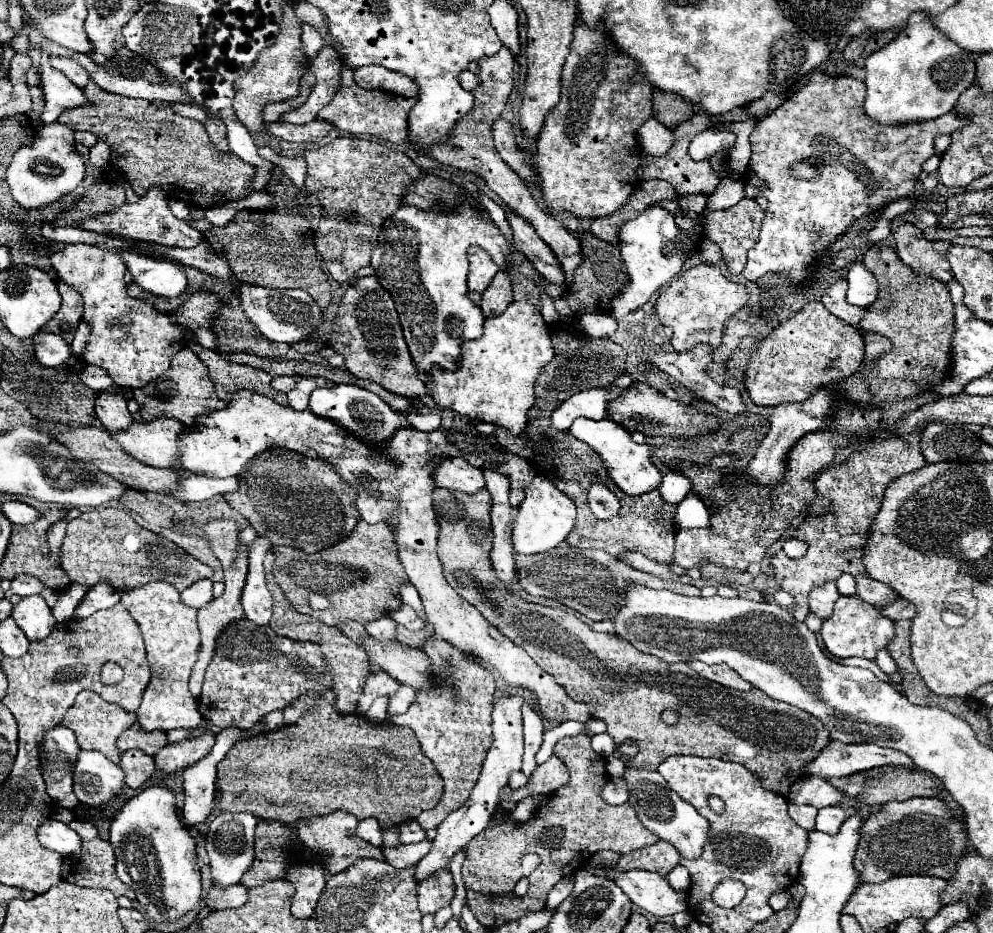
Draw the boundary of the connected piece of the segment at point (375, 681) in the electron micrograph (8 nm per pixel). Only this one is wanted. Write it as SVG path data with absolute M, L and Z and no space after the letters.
M384 671L372 673L372 675L368 677L368 683L366 683L366 687L364 687L360 699L358 699L358 709L360 709L360 713L368 711L370 703L372 703L376 697L380 697L380 695L392 697L398 689L400 689L400 683L398 683L394 677L390 677L388 673L384 673Z

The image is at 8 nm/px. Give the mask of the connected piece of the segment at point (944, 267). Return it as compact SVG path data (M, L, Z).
M902 223L894 231L898 257L920 275L928 275L942 283L954 279L946 253L952 247L950 241L926 241L922 231L912 223Z

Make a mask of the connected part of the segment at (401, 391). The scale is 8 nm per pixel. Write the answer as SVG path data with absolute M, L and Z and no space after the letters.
M374 275L356 279L356 283L342 297L338 315L332 321L330 345L346 357L346 369L352 375L374 381L384 389L408 399L426 395L426 387L418 377L408 345L404 341L392 297Z

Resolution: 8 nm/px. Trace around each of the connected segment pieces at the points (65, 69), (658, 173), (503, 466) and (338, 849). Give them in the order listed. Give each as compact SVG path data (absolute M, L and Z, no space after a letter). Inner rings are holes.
M50 57L50 65L54 67L54 69L58 69L58 71L62 71L76 87L86 87L86 81L90 79L88 77L88 73L80 67L80 65L76 65L74 61L70 61L70 59L58 59L58 57Z
M698 113L698 115L694 115L690 121L678 125L678 127L674 129L674 137L676 137L676 139L674 139L674 145L672 145L672 149L670 149L664 157L642 155L642 165L640 165L640 169L638 169L640 181L664 179L664 181L672 183L672 187L676 189L678 195L692 195L692 193L712 195L714 189L716 189L716 185L720 183L720 177L714 173L714 169L712 169L712 165L710 165L708 161L706 161L706 163L704 163L704 161L696 163L696 161L692 161L690 155L688 155L688 141L692 141L694 135L698 135L698 133L704 131L704 129L708 129L710 125L712 125L712 123L710 123L708 115L704 115L704 113Z
M242 389L234 393L224 409L198 417L196 427L182 437L182 469L192 473L206 473L210 477L230 477L238 475L242 467L258 453L264 453L272 447L290 449L306 457L330 461L334 471L356 489L356 505L362 519L370 524L383 521L392 529L398 557L406 569L410 583L422 597L424 609L428 613L428 623L432 625L436 637L496 667L498 675L508 687L530 689L536 695L536 707L544 721L560 725L570 719L590 719L588 705L570 699L570 695L564 693L564 689L554 681L554 677L550 677L550 673L542 671L532 661L532 657L522 651L522 647L508 641L508 637L492 627L476 607L464 601L448 585L442 563L436 555L436 539L440 529L432 507L432 489L436 489L434 473L440 461L444 457L466 455L472 465L486 465L506 473L510 477L512 489L510 503L518 507L522 503L524 489L534 479L534 467L526 459L500 447L494 435L482 435L476 429L452 431L440 427L436 431L422 433L410 427L400 429L394 437L390 437L390 441L386 441L386 445L370 445L366 441L358 441L358 437L350 437L350 433L346 433L340 425L310 413L310 409L296 411L292 407L282 407L260 393Z
M334 811L328 815L314 815L308 821L304 821L304 819L298 821L298 825L296 825L300 839L312 851L330 853L330 857L324 857L324 865L330 869L330 873L340 873L344 869L348 869L350 865L354 865L358 859L366 859L366 857L384 859L384 853L380 847L374 847L356 835L356 827L358 827L358 819L346 811Z

